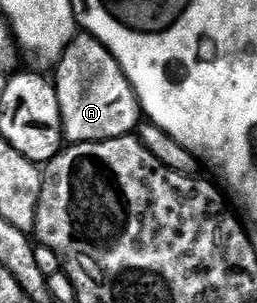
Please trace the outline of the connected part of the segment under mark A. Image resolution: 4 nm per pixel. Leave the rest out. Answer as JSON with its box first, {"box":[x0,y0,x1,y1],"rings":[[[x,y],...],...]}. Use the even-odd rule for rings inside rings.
{"box":[53,34,141,144],"rings":[[[76,34],[54,68],[53,82],[61,105],[63,138],[68,144],[116,139],[132,134],[141,122],[139,99],[121,65],[101,41],[89,34]]]}

